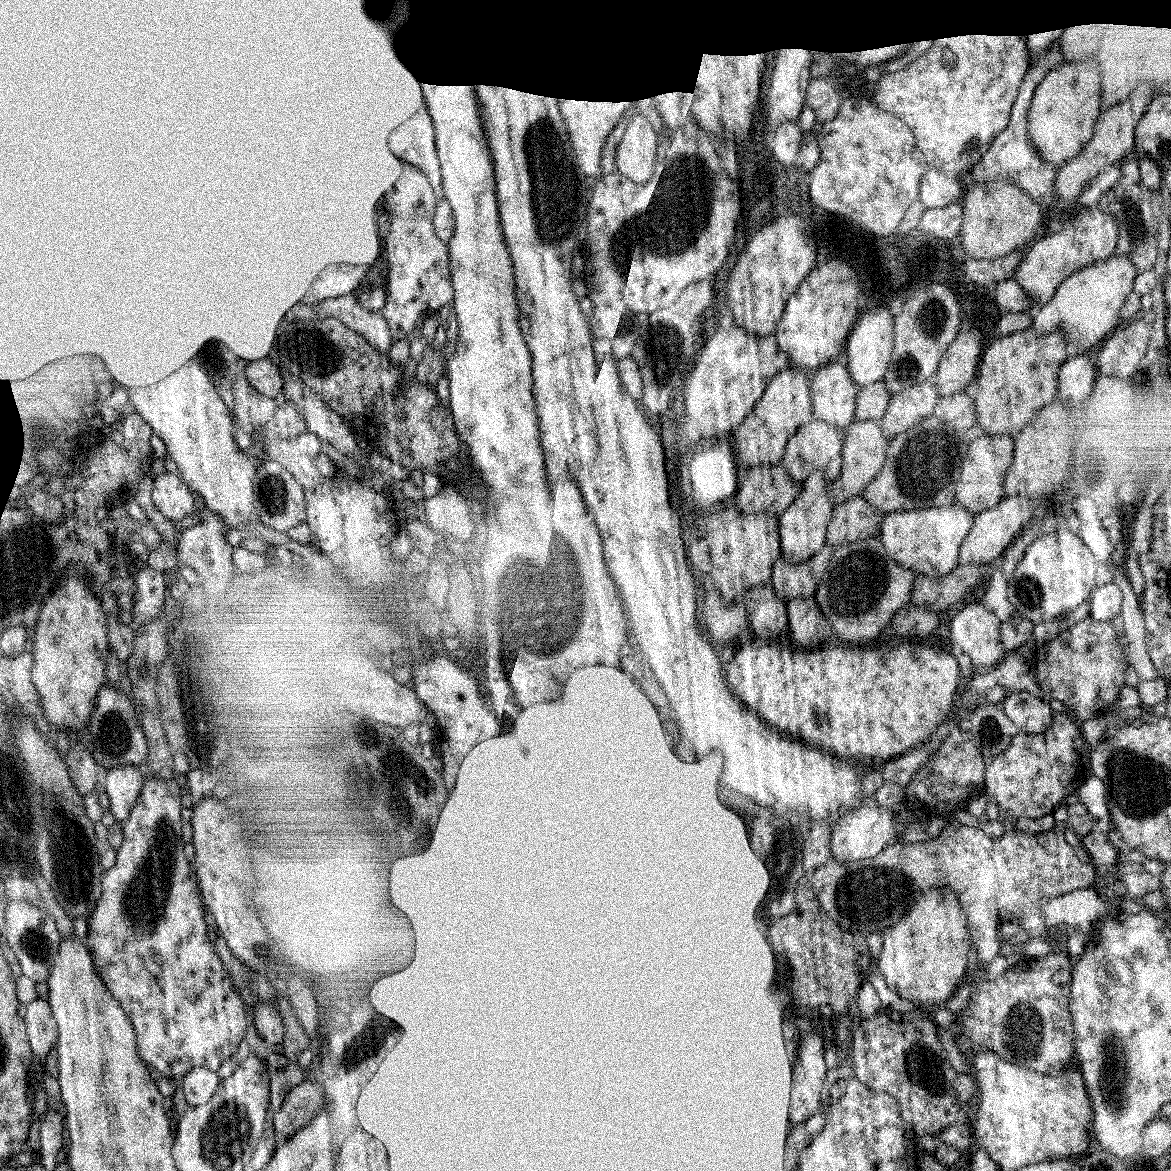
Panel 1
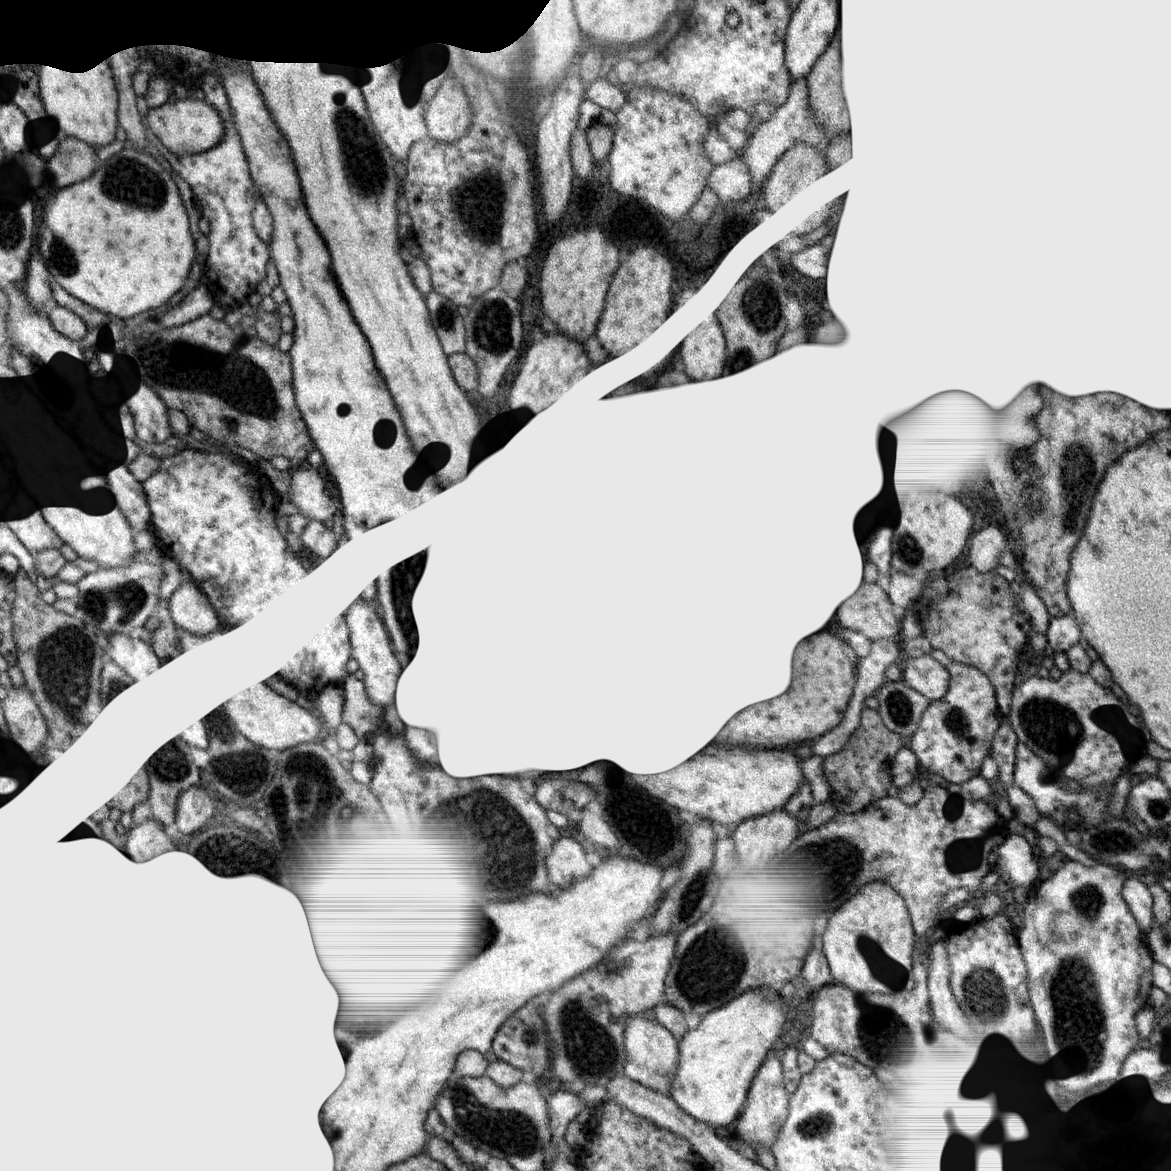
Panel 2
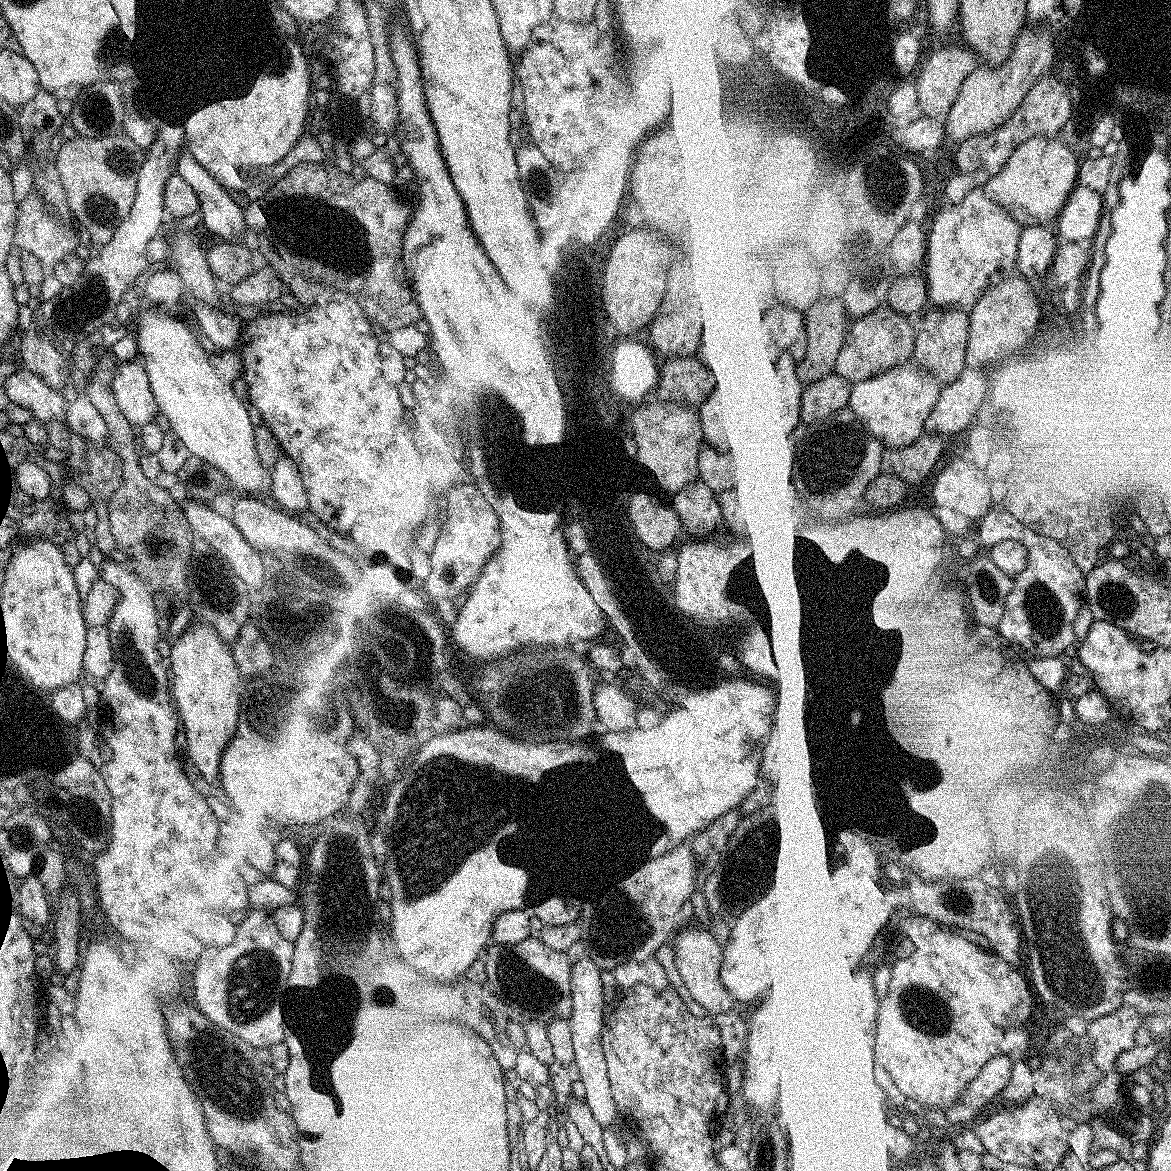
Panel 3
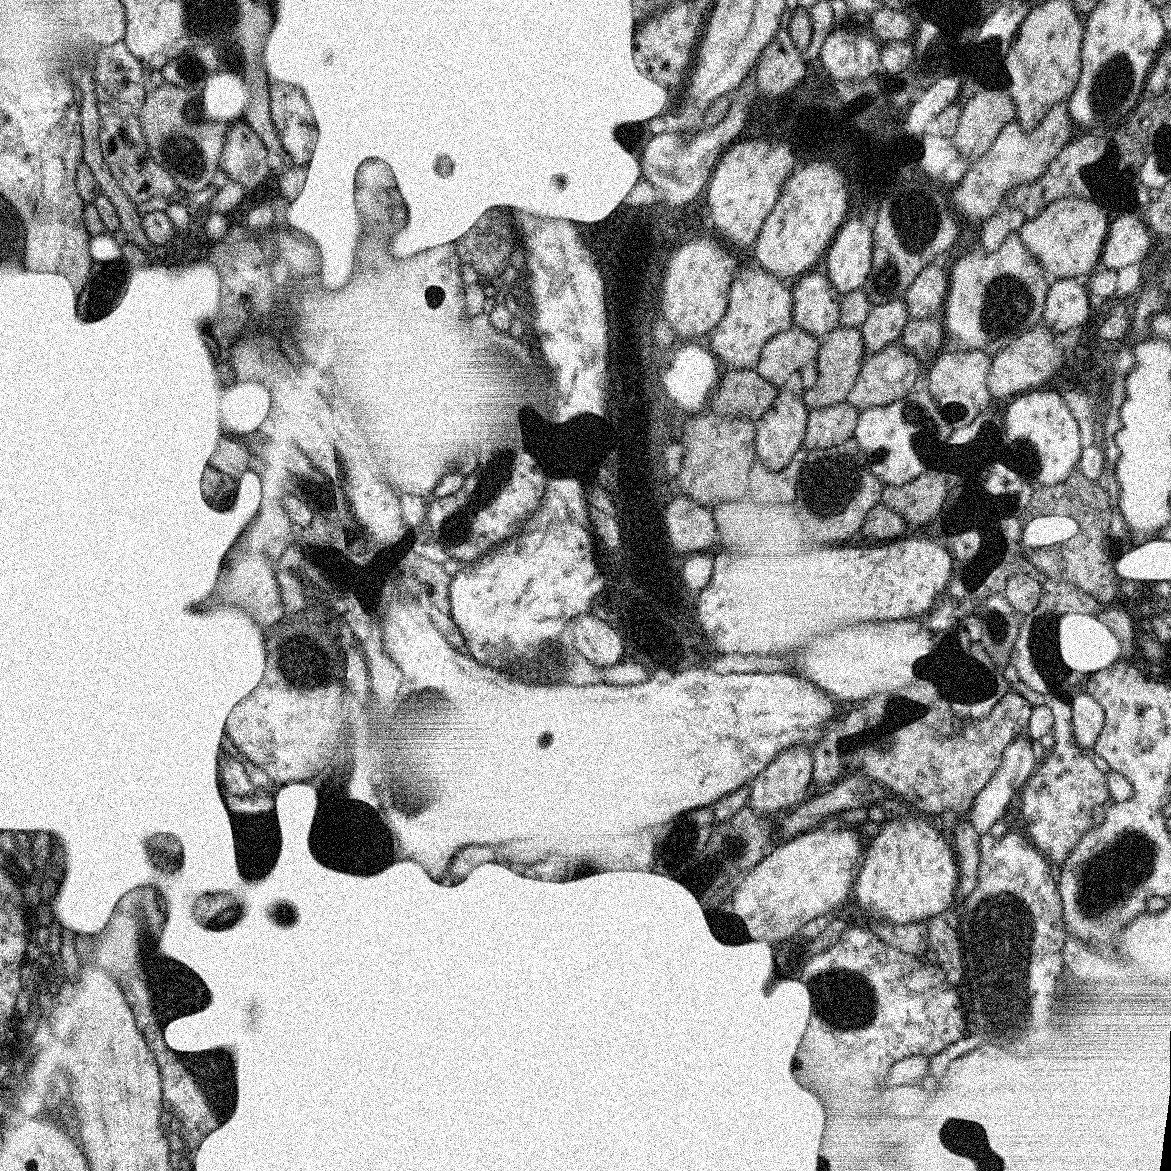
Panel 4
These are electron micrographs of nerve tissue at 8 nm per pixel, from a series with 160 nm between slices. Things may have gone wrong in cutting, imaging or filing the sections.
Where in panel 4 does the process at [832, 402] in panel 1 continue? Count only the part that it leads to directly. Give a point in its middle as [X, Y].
[817, 307]

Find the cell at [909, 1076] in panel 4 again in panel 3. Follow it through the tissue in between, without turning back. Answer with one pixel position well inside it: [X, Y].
[997, 1075]

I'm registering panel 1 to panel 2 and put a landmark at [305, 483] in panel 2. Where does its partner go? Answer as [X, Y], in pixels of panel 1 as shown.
[450, 503]

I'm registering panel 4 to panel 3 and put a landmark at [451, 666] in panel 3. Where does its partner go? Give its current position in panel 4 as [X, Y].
[457, 599]

